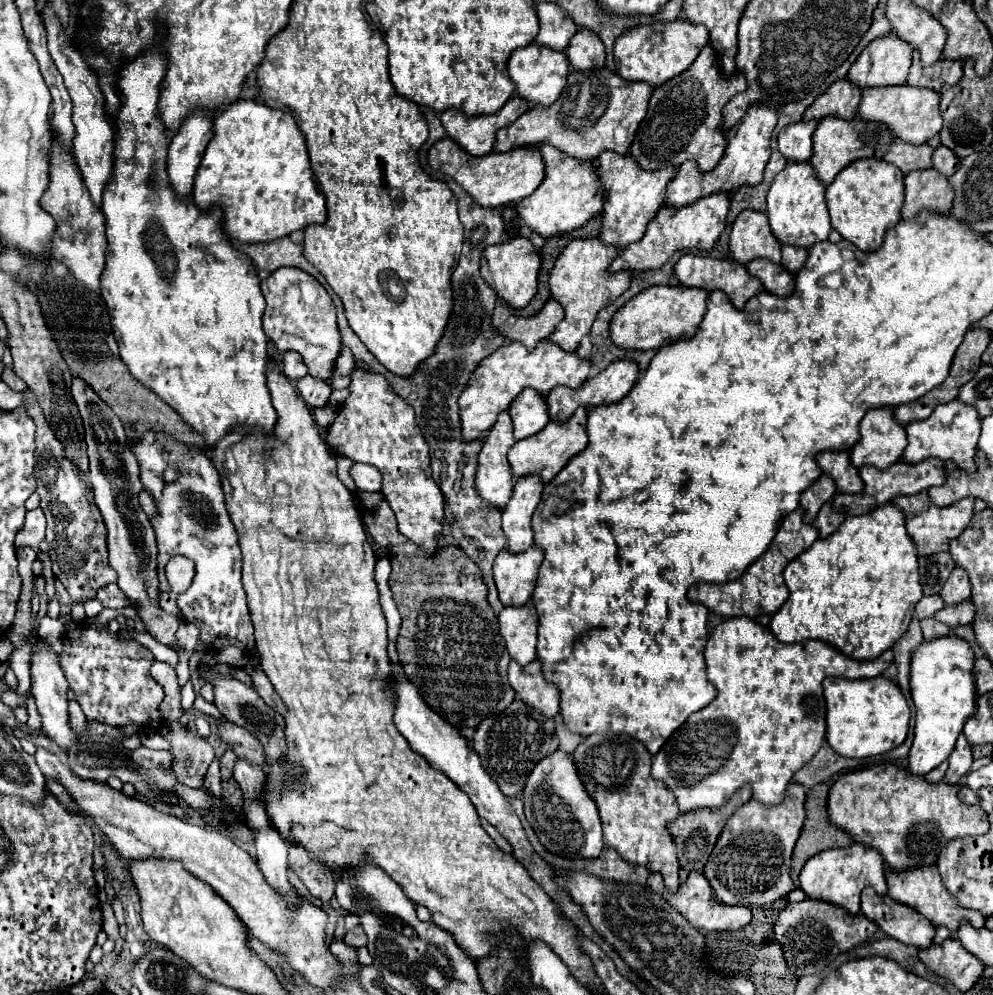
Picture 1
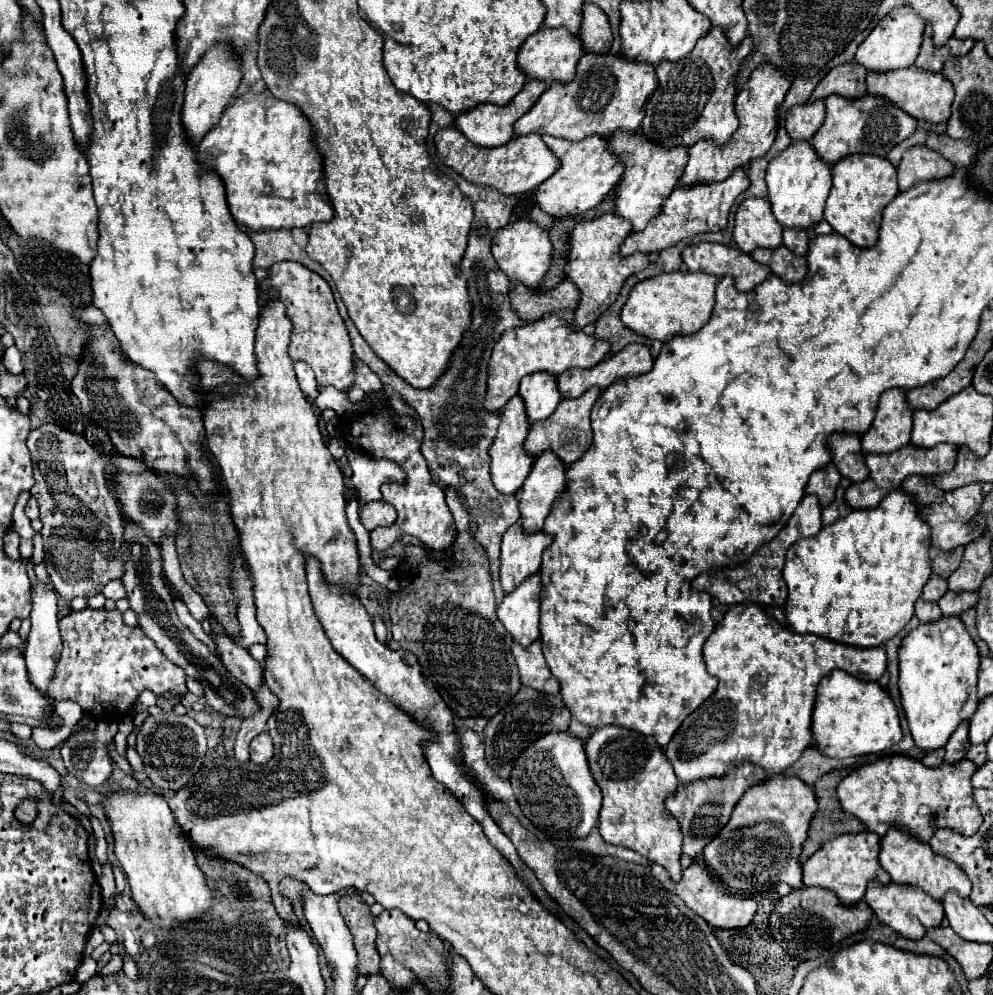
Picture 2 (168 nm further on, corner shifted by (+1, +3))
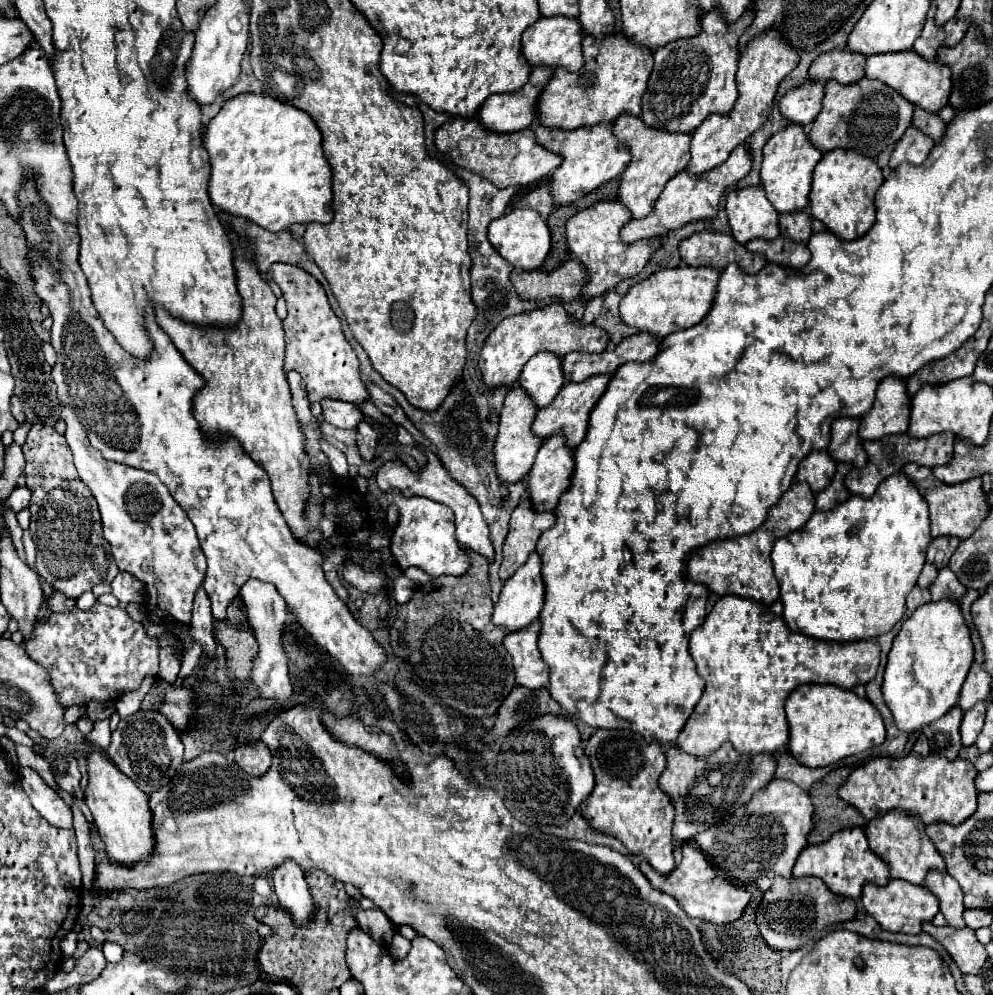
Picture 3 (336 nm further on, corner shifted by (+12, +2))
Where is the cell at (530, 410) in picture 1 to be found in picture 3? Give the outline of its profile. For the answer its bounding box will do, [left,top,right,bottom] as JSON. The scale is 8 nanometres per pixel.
[518,353,564,407]

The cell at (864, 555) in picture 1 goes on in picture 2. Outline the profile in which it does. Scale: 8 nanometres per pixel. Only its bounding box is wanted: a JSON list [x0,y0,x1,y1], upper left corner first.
[783,488,931,648]

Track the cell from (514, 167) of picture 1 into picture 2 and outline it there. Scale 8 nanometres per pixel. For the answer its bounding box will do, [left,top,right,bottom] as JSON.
[435,126,559,196]

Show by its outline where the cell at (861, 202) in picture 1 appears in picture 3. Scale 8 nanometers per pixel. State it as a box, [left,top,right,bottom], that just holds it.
[810,149,884,241]

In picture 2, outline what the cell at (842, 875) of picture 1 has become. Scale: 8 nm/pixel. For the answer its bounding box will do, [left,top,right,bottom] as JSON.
[803,832,889,904]

